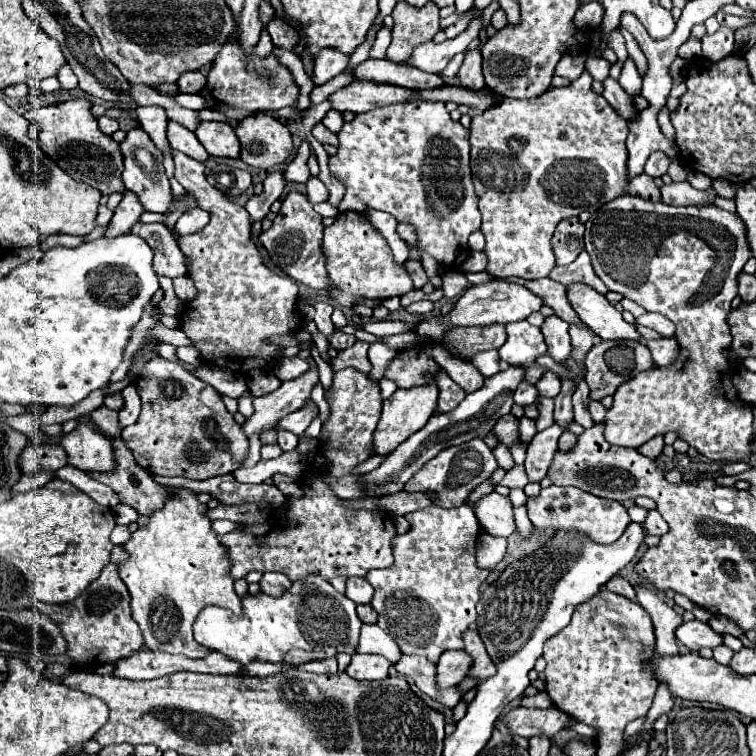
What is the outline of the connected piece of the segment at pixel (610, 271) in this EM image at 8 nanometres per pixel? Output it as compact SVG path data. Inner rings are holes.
M624 194L604 204L586 222L586 252L592 258L596 276L608 286L634 300L648 312L658 312L668 316L676 324L676 340L684 354L672 366L650 368L636 378L624 382L616 394L614 404L608 410L604 424L604 436L616 446L638 448L656 434L666 434L676 430L682 440L694 446L700 454L710 460L744 460L750 456L752 442L752 406L742 402L733 385L732 368L724 358L724 352L732 340L726 316L732 300L738 294L736 276L740 274L746 260L752 256L748 250L748 240L742 230L742 222L736 214L726 212L718 206L674 207L662 202L650 202L637 196ZM672 216L692 216L714 224L680 224Z

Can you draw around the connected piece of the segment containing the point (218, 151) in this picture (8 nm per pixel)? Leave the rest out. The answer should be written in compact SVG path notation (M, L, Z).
M200 122L194 134L210 156L238 158L240 154L240 142L234 128L226 122Z

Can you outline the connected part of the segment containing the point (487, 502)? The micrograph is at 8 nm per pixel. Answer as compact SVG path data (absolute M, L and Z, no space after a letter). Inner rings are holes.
M490 492L474 504L474 514L488 534L510 536L514 528L514 510L508 496Z

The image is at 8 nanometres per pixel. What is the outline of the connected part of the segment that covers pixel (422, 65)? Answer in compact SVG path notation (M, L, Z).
M474 18L474 20L470 20L470 26L460 36L456 36L454 40L446 40L442 44L436 44L436 42L420 44L414 50L414 54L412 54L412 58L410 58L408 64L416 66L416 68L420 68L424 72L434 72L434 74L442 72L448 66L448 62L458 52L466 52L468 44L478 38L478 34L480 34L482 28L484 28L482 20Z

